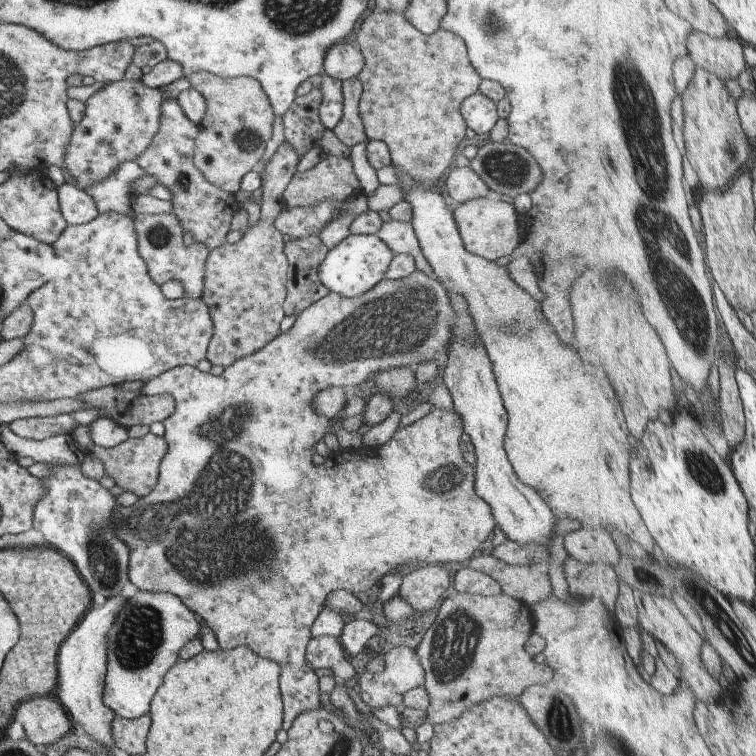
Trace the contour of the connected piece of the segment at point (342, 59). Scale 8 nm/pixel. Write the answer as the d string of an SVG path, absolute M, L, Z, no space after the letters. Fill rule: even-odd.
M342 40L326 52L323 62L323 72L336 78L336 80L346 80L354 78L360 74L364 68L364 57L360 50L354 47L354 42Z

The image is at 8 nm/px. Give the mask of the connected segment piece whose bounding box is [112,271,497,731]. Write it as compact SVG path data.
M415 271L398 280L382 279L368 292L354 297L344 298L336 292L328 292L324 298L319 298L314 304L307 306L297 314L293 326L286 332L280 332L272 342L253 352L250 356L240 358L227 366L222 374L215 376L210 373L192 374L190 382L196 386L148 386L148 392L160 392L174 398L174 414L163 420L165 426L166 452L160 464L156 486L150 494L140 497L131 507L117 506L113 519L116 520L114 534L122 540L130 554L128 556L128 580L139 590L152 590L152 592L167 592L178 597L193 611L200 621L216 635L219 648L232 650L239 646L248 646L254 654L273 660L280 666L280 692L283 698L283 730L290 730L294 720L306 712L316 710L320 703L320 679L315 670L306 662L306 648L311 639L311 629L314 620L323 609L324 601L336 589L346 589L350 592L366 592L376 589L380 580L387 573L395 572L405 565L446 565L456 567L465 565L473 557L472 554L489 539L497 526L492 514L490 504L484 502L476 494L474 488L475 466L464 460L462 455L461 435L464 432L462 420L456 412L440 410L432 411L416 422L404 428L398 428L391 439L383 445L369 448L360 456L329 457L318 466L310 461L312 448L320 441L329 428L329 418L318 414L316 408L310 406L310 400L322 390L330 387L361 386L382 370L396 367L418 367L419 363L433 360L437 353L442 356L448 354L450 340L454 330L462 330L466 326L466 314L458 314L458 310L450 306L450 294L447 285L434 280L424 273Z

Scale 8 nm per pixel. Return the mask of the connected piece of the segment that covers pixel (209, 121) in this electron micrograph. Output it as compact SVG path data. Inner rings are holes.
M202 71L192 74L188 77L190 88L198 90L206 98L206 114L199 125L198 136L194 147L193 162L202 172L204 178L235 195L240 191L240 182L242 178L251 170L257 169L257 162L264 158L266 142L272 136L272 121L274 112L272 105L262 85L255 78L224 78L215 74Z

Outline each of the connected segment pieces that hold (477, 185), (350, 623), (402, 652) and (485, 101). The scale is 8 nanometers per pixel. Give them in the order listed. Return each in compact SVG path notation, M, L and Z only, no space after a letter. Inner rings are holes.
M456 166L448 177L443 179L442 186L445 194L450 196L450 206L460 206L472 198L493 196L490 188L470 166Z
M347 618L339 641L348 658L354 658L367 647L368 640L379 636L379 632L380 626L376 626L374 620L354 621L352 618Z
M394 646L384 656L384 672L381 674L373 674L366 671L358 676L358 684L360 684L361 698L370 706L370 708L378 709L384 706L394 706L394 708L403 711L402 698L410 690L423 686L425 683L425 670L420 664L417 652L408 648L408 646Z
M480 92L464 99L460 104L460 114L466 126L480 136L490 133L499 119L496 103Z

